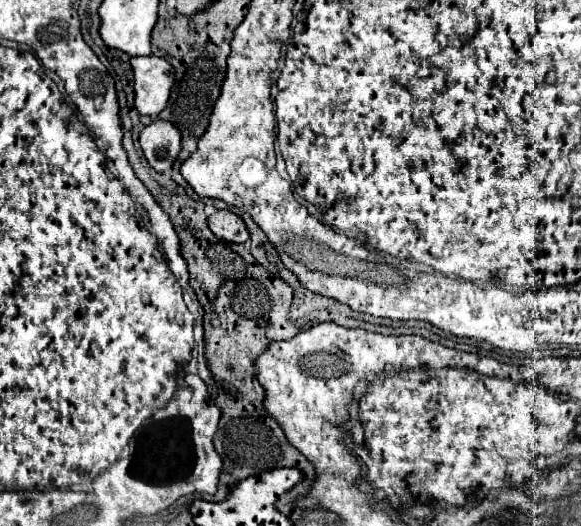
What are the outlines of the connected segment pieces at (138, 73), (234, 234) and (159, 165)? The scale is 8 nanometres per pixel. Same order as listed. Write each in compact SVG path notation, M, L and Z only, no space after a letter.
M135 56L131 66L135 72L135 108L139 114L155 118L169 102L175 70L167 60L157 56Z
M215 210L209 216L209 228L217 238L223 238L223 240L235 242L235 244L245 244L251 238L245 222L229 210Z
M153 120L141 132L139 142L149 166L157 172L167 172L179 156L181 130L167 120Z

